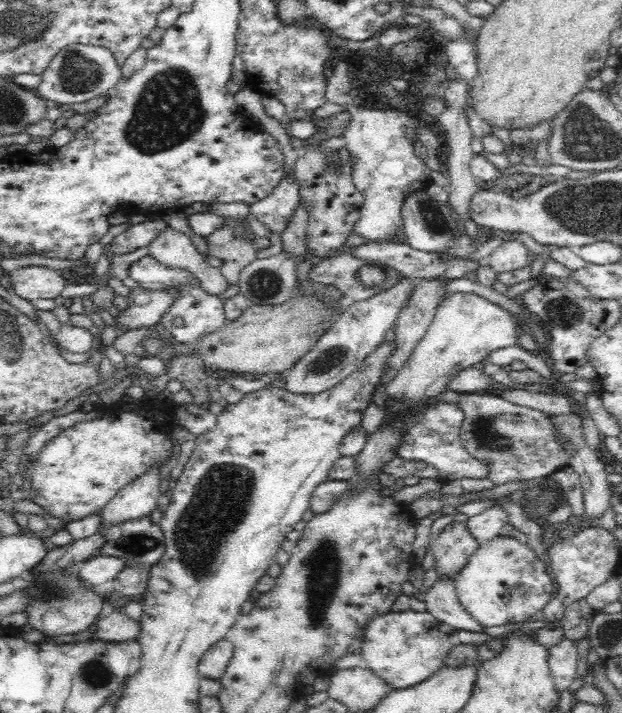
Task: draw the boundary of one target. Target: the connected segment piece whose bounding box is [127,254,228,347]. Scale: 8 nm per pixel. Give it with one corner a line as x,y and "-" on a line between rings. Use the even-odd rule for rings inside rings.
147,254
138,259
137,262
130,263
127,268
127,274
136,282
137,287
142,287
142,289
164,290
172,287
172,289
178,290
179,296
168,310
164,310
164,314
161,314
159,322
163,328
170,332
177,344
180,343
194,347
204,335
212,334
212,332
220,330
228,322
225,317
225,300
220,298
219,295
212,295
202,289
200,281
191,272
183,268
170,268
158,262
151,254

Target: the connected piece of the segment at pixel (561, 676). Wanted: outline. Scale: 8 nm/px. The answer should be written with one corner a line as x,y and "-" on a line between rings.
564,638
558,646
548,648
548,664
558,694
570,691
570,684
576,677
577,649
575,642

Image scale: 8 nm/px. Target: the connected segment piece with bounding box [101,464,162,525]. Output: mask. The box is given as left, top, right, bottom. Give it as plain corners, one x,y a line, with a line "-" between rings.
156,464
128,482
102,510
102,525
149,516
157,505
160,492
160,468

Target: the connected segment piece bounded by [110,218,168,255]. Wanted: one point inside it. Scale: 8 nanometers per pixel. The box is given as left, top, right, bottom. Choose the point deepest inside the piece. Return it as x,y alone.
141,234

